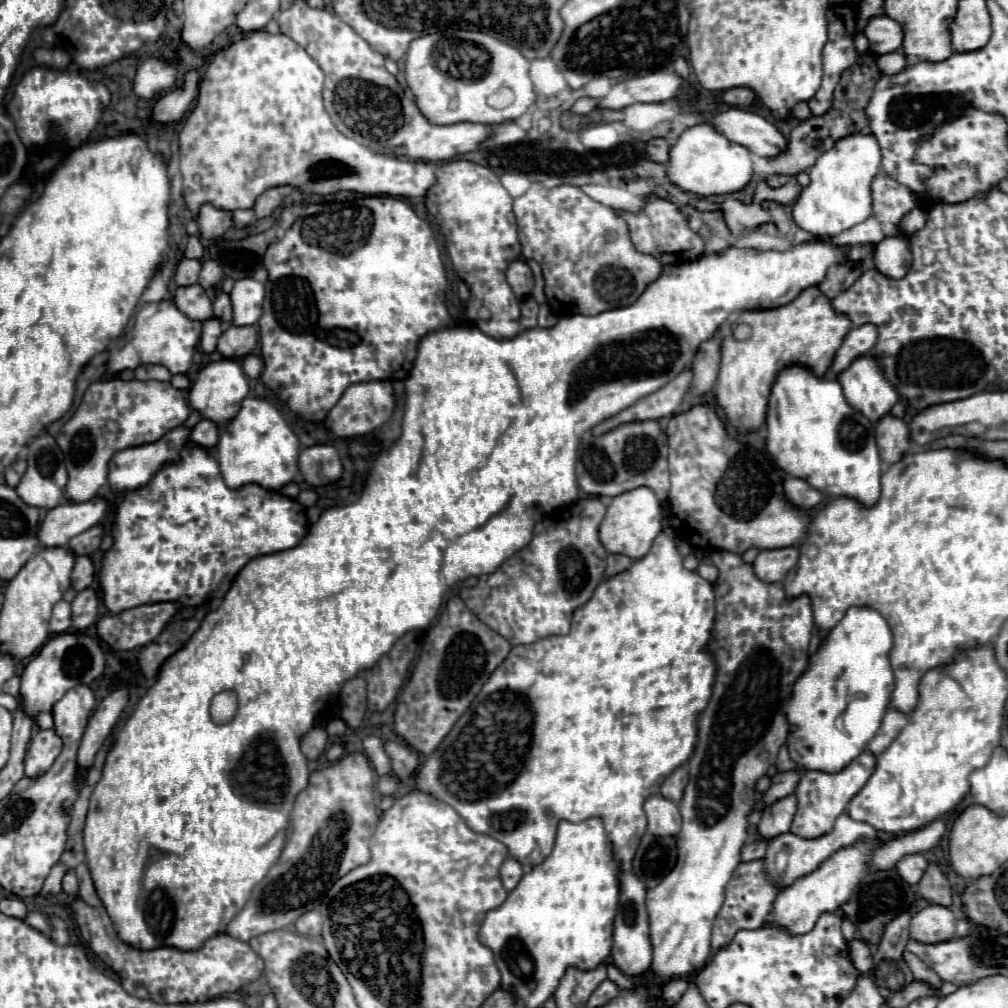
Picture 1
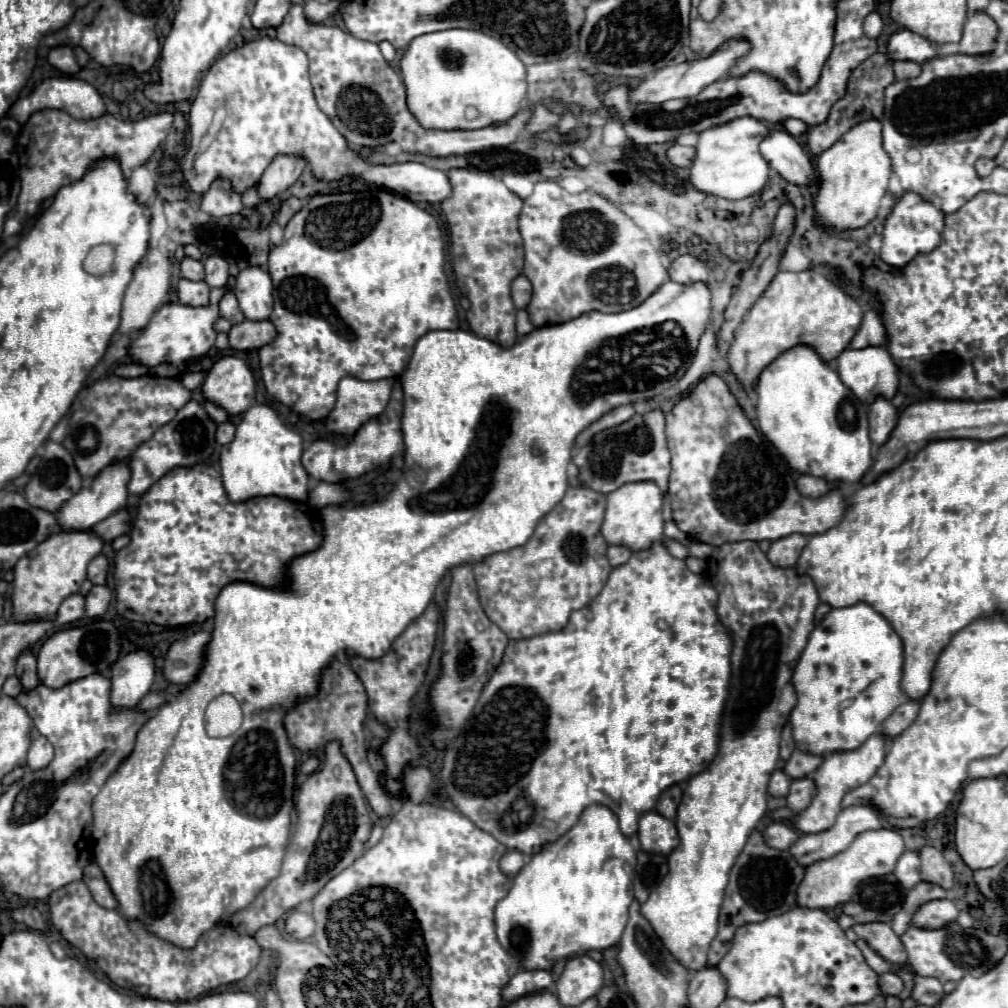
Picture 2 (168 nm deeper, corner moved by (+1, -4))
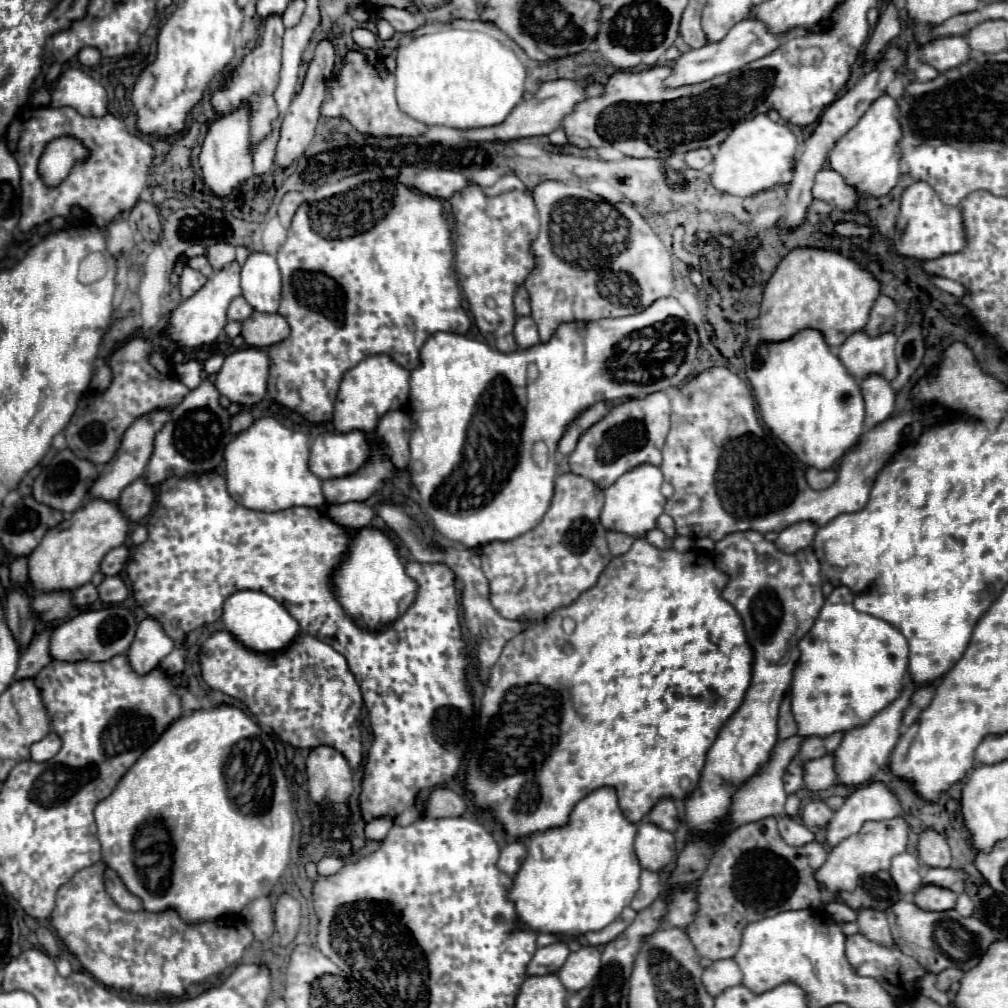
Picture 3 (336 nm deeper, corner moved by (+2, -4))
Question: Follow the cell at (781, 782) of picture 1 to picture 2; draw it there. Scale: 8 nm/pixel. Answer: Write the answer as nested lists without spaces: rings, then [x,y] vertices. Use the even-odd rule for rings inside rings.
[[[795,750],[793,756],[789,758],[789,762],[785,764],[783,772],[793,778],[793,780],[799,780],[799,778],[807,778],[809,774],[815,772],[815,768],[821,764],[823,758],[817,758],[817,756],[803,756],[803,752]]]

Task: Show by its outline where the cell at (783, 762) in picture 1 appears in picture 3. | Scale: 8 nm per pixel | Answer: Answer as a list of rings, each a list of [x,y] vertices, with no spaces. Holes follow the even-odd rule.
[[[786,692],[782,704],[780,704],[780,714],[778,714],[778,736],[784,740],[788,736],[794,736],[798,730],[798,724],[792,716],[792,708],[790,708],[790,692]]]

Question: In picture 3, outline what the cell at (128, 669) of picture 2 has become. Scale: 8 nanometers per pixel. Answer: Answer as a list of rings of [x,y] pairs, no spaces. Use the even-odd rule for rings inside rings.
[[[146,618],[138,624],[136,640],[128,650],[132,668],[140,674],[154,670],[174,648],[172,638],[164,632],[162,624],[154,618]]]

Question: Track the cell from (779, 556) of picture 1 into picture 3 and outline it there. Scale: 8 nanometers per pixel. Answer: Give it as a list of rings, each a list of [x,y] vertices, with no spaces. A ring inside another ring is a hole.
[[[798,522],[798,524],[792,524],[788,528],[784,528],[780,534],[778,534],[778,540],[776,540],[776,546],[782,550],[782,552],[798,552],[806,546],[812,544],[814,540],[814,534],[816,534],[818,526],[814,522]]]

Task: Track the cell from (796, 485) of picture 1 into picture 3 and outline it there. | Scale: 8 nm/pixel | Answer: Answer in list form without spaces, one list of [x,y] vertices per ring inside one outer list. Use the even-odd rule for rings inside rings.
[[[808,468],[806,480],[814,490],[828,488],[836,480],[836,470],[818,470],[818,468]]]

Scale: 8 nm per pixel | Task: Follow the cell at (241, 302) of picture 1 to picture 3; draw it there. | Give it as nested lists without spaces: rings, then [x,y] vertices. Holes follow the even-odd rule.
[[[254,252],[242,266],[242,296],[258,312],[278,312],[282,298],[282,276],[276,258]]]

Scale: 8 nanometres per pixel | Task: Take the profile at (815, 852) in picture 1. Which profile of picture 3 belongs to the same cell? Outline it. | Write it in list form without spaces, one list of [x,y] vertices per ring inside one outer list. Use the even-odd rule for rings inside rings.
[[[884,782],[864,784],[844,800],[842,808],[830,820],[826,842],[836,846],[848,836],[860,832],[866,820],[890,820],[898,814],[902,814],[900,798]]]

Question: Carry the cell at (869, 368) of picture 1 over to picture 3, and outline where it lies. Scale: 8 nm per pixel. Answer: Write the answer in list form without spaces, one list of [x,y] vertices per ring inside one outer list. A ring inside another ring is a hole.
[[[860,330],[852,334],[836,352],[852,376],[862,378],[874,372],[886,376],[886,380],[892,380],[898,372],[894,348],[896,348],[894,332],[868,336],[864,330]]]

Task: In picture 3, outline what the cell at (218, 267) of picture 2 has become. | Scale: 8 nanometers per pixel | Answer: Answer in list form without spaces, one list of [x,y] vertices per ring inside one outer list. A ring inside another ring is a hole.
[[[218,242],[218,244],[212,244],[208,248],[208,260],[212,264],[214,270],[222,270],[226,264],[234,262],[234,246],[226,244],[226,242]]]

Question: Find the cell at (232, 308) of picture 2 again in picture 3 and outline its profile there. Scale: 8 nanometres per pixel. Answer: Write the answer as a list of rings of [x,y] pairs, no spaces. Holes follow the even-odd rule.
[[[238,296],[238,298],[230,304],[230,308],[228,308],[228,320],[238,320],[238,322],[242,322],[242,320],[246,320],[252,312],[254,312],[254,308],[252,308],[242,296]]]

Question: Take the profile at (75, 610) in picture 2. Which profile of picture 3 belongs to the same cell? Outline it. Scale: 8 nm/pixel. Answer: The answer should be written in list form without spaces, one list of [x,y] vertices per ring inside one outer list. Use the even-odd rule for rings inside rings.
[[[92,582],[74,590],[74,604],[76,606],[92,606],[98,600],[98,590]]]

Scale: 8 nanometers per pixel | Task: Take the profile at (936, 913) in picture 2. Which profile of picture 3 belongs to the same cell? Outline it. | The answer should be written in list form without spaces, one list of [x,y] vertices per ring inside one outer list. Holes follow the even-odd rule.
[[[924,884],[914,892],[912,900],[920,908],[940,912],[940,910],[946,910],[946,908],[954,908],[956,906],[956,898],[958,898],[958,894],[948,890],[948,888],[934,886],[934,884]]]

